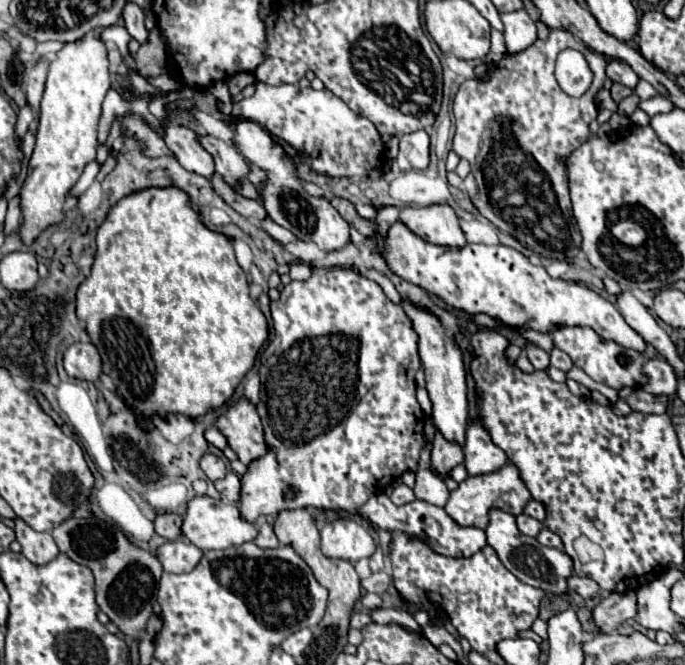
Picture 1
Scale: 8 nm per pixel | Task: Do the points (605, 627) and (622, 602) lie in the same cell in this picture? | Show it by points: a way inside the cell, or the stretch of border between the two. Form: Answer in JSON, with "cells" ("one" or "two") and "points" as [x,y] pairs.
{"cells":"one","points":[[616,615]]}

